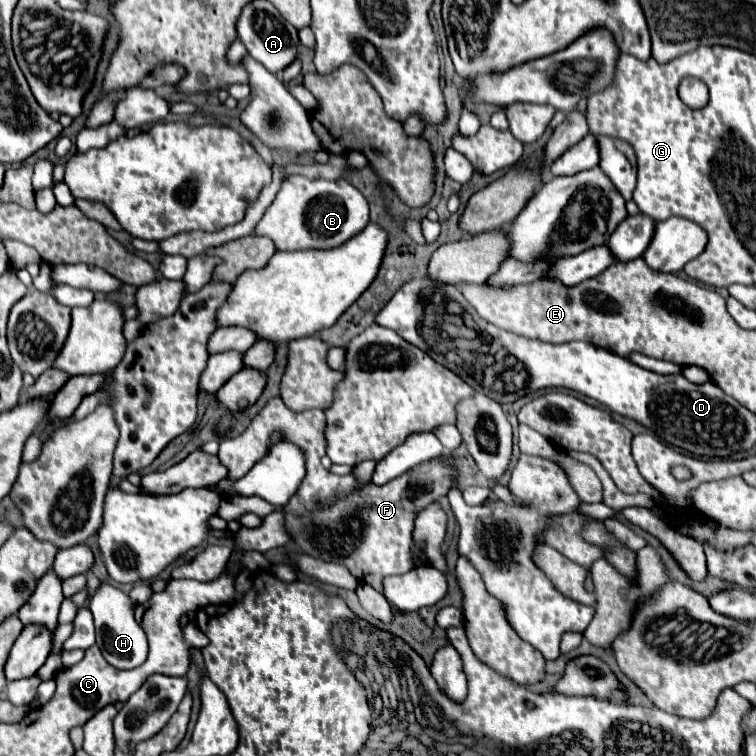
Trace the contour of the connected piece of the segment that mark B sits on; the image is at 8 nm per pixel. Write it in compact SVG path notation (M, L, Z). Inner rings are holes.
M290 175L284 179L276 199L258 221L254 235L274 241L276 251L300 249L334 249L358 235L368 225L368 201L344 179L308 179Z

